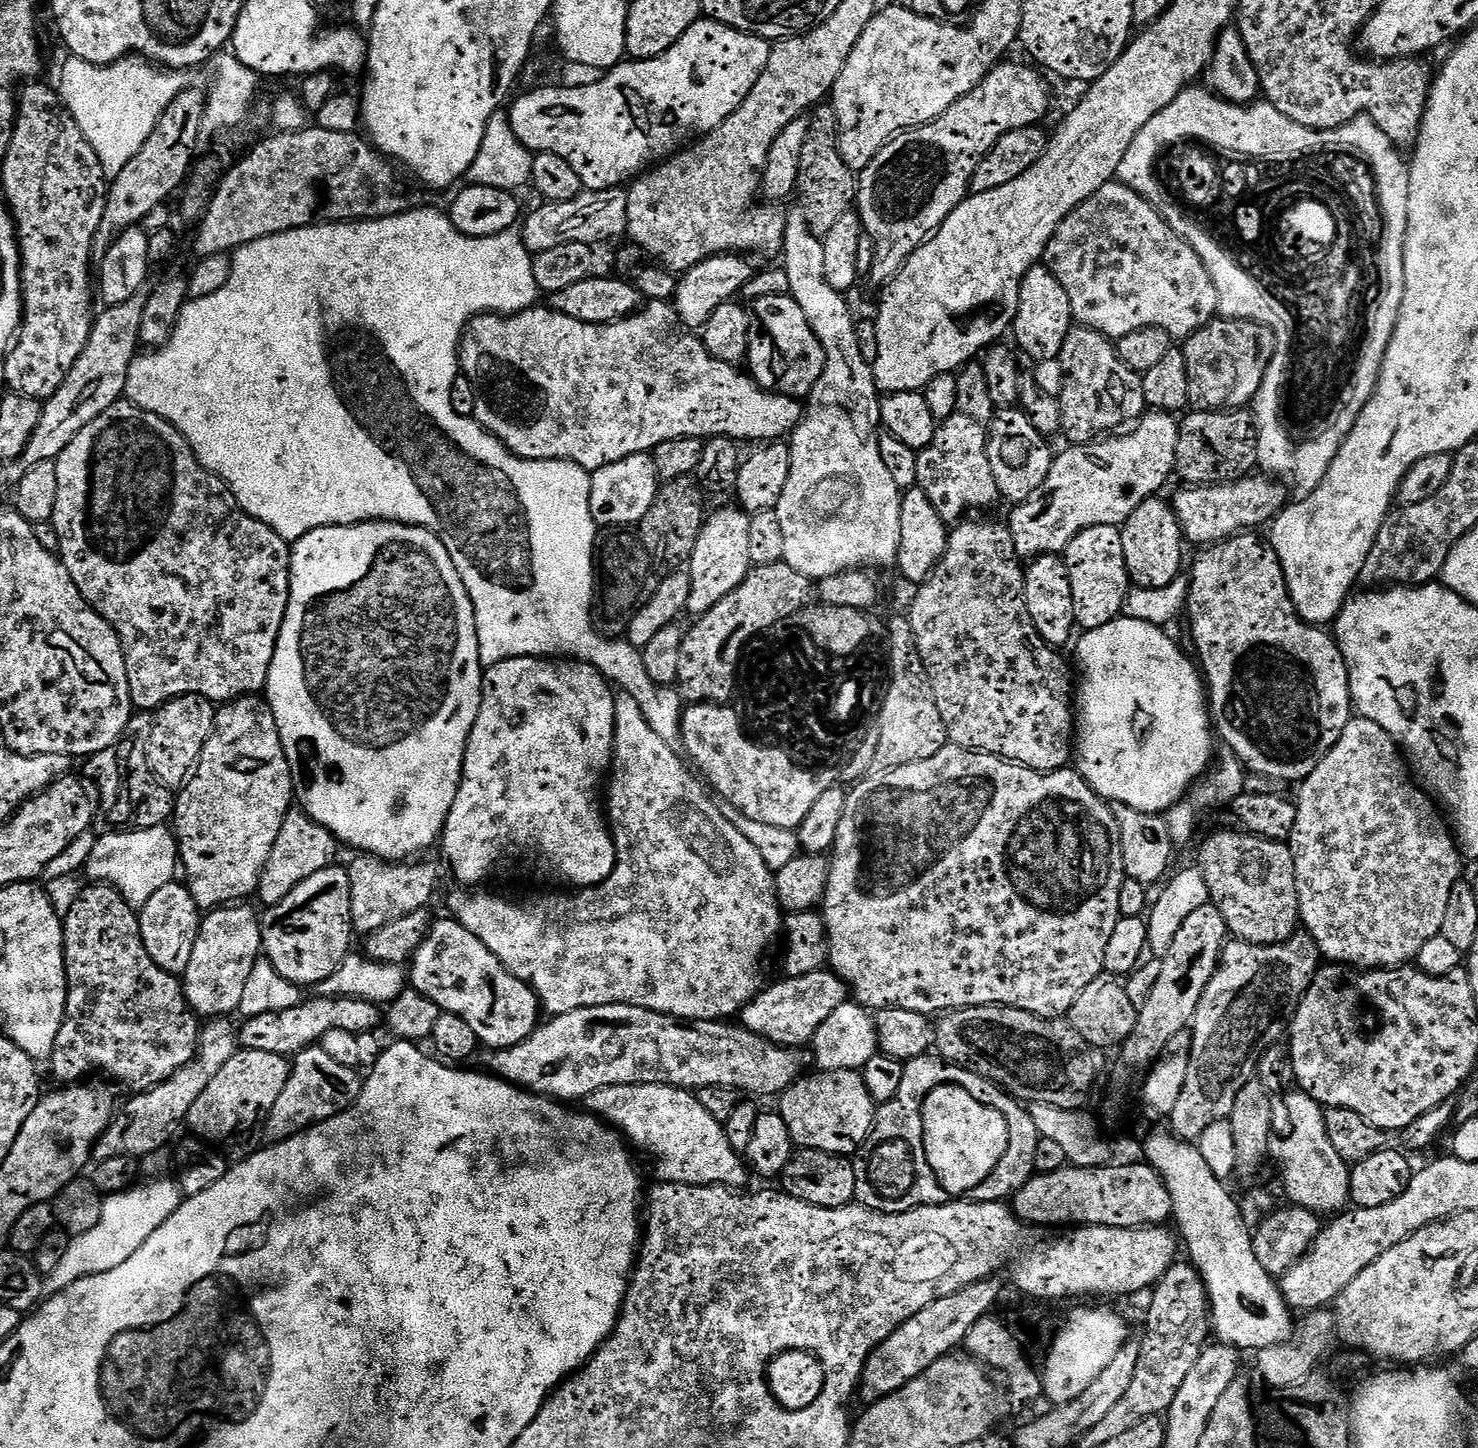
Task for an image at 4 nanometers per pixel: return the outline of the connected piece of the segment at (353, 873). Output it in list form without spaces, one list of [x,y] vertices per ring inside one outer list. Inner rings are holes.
[[[360,854],[353,864],[347,865],[350,878],[350,914],[352,930],[357,937],[369,936],[374,930],[382,930],[390,922],[398,922],[398,918],[406,918],[406,914],[414,914],[414,910],[428,908],[428,899],[436,888],[436,879],[440,872],[432,864],[416,864],[420,862],[389,862],[378,856]]]

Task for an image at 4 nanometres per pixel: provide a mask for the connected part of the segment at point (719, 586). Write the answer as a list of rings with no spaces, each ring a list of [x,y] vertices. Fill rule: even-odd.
[[[736,506],[718,509],[713,516],[711,513],[701,524],[696,545],[687,561],[689,564],[686,564],[686,571],[690,578],[687,611],[693,612],[693,617],[705,616],[748,576],[751,565],[750,524],[749,513]]]

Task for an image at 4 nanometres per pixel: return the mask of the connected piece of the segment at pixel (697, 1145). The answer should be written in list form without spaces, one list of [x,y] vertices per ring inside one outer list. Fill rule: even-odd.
[[[669,1084],[606,1086],[602,1090],[594,1090],[594,1094],[588,1096],[586,1108],[591,1115],[615,1129],[633,1149],[641,1148],[646,1155],[656,1159],[655,1179],[657,1181],[665,1184],[693,1184],[694,1186],[722,1184],[725,1188],[740,1190],[743,1189],[740,1187],[747,1182],[748,1176],[750,1177],[741,1153],[735,1152],[730,1146],[724,1133],[723,1123],[704,1109],[702,1102],[698,1102],[696,1095],[687,1088],[675,1088]]]

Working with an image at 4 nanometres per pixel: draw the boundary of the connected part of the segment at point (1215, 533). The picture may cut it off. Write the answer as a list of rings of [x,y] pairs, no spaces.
[[[1241,475],[1227,484],[1206,484],[1184,486],[1176,497],[1171,497],[1171,508],[1176,513],[1177,522],[1183,532],[1183,539],[1190,545],[1211,546],[1242,532],[1256,530],[1259,524],[1267,525],[1286,506],[1284,488],[1275,484],[1267,475]]]

